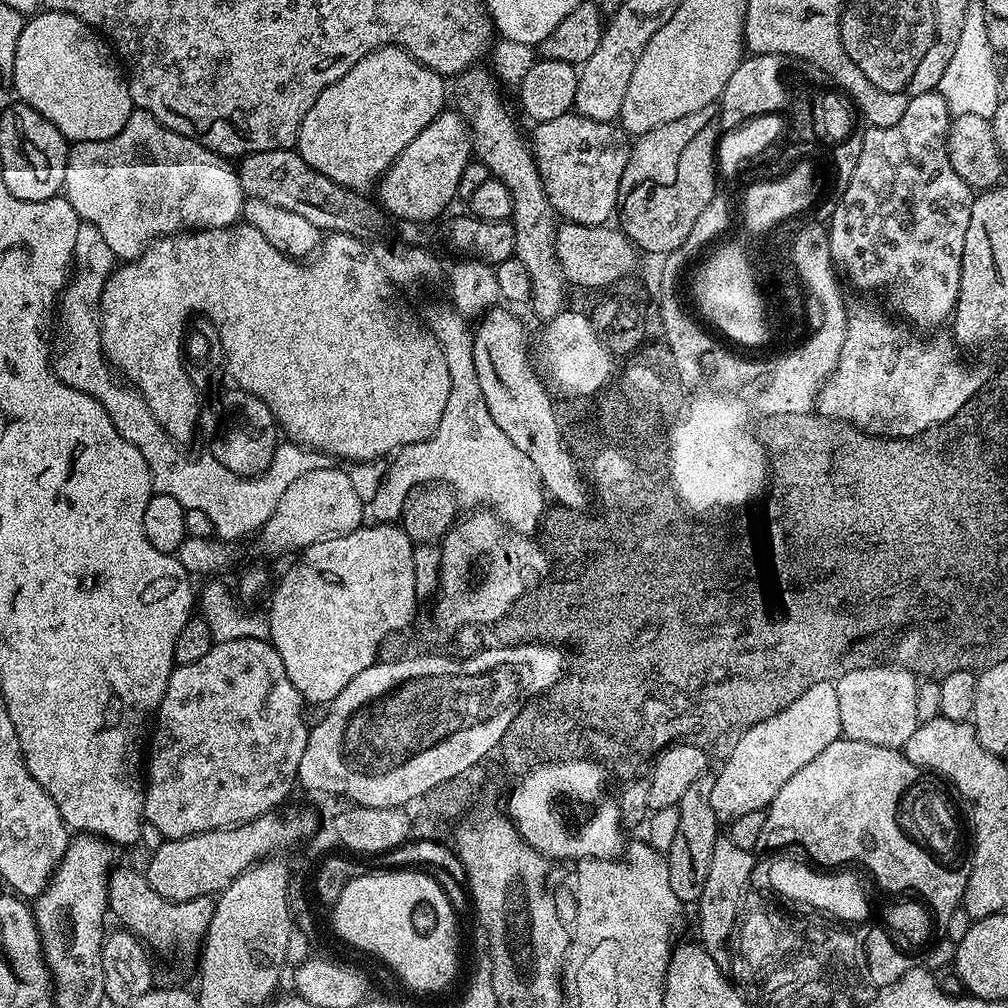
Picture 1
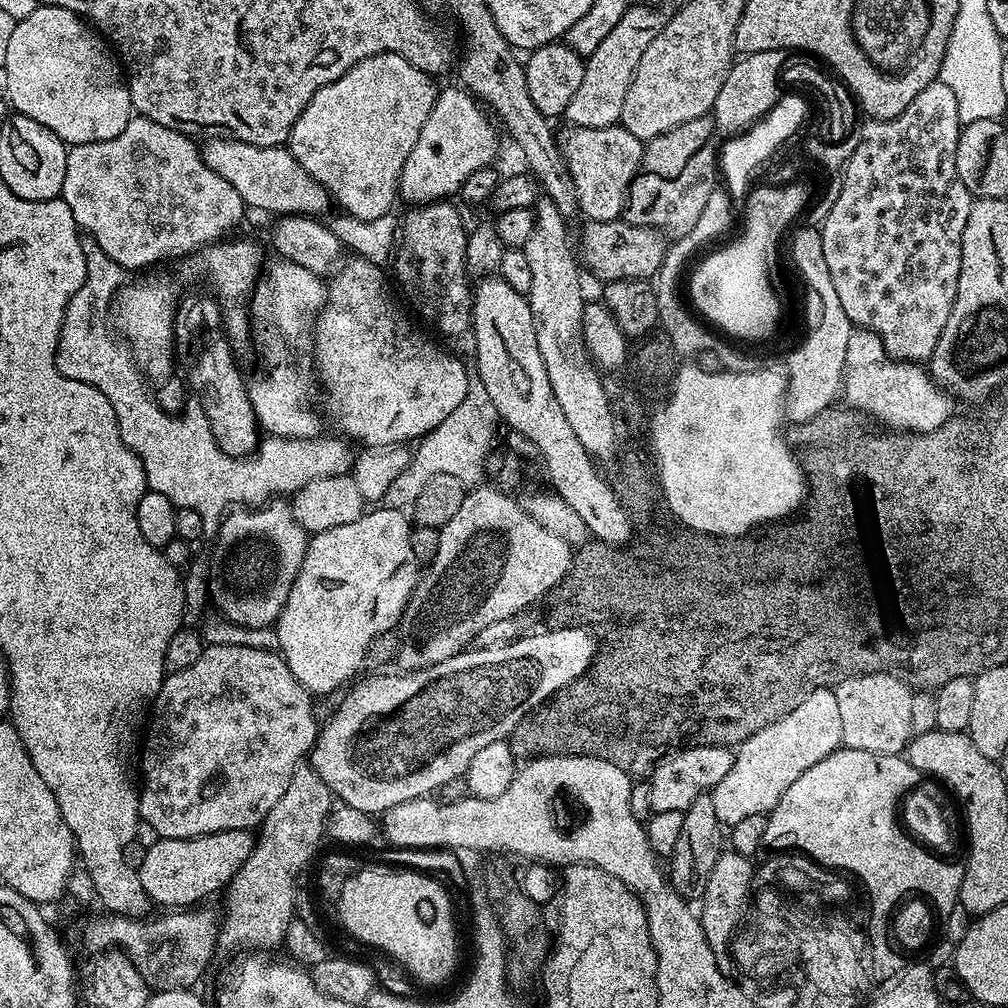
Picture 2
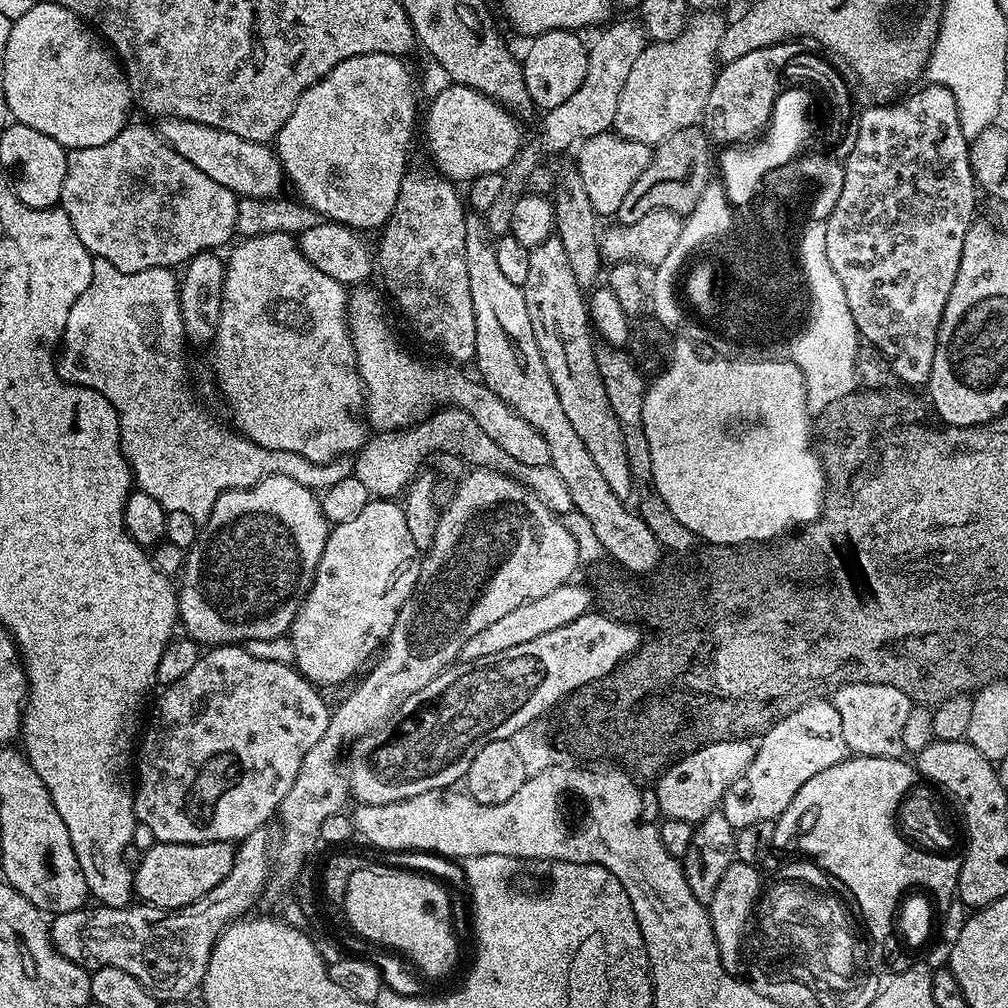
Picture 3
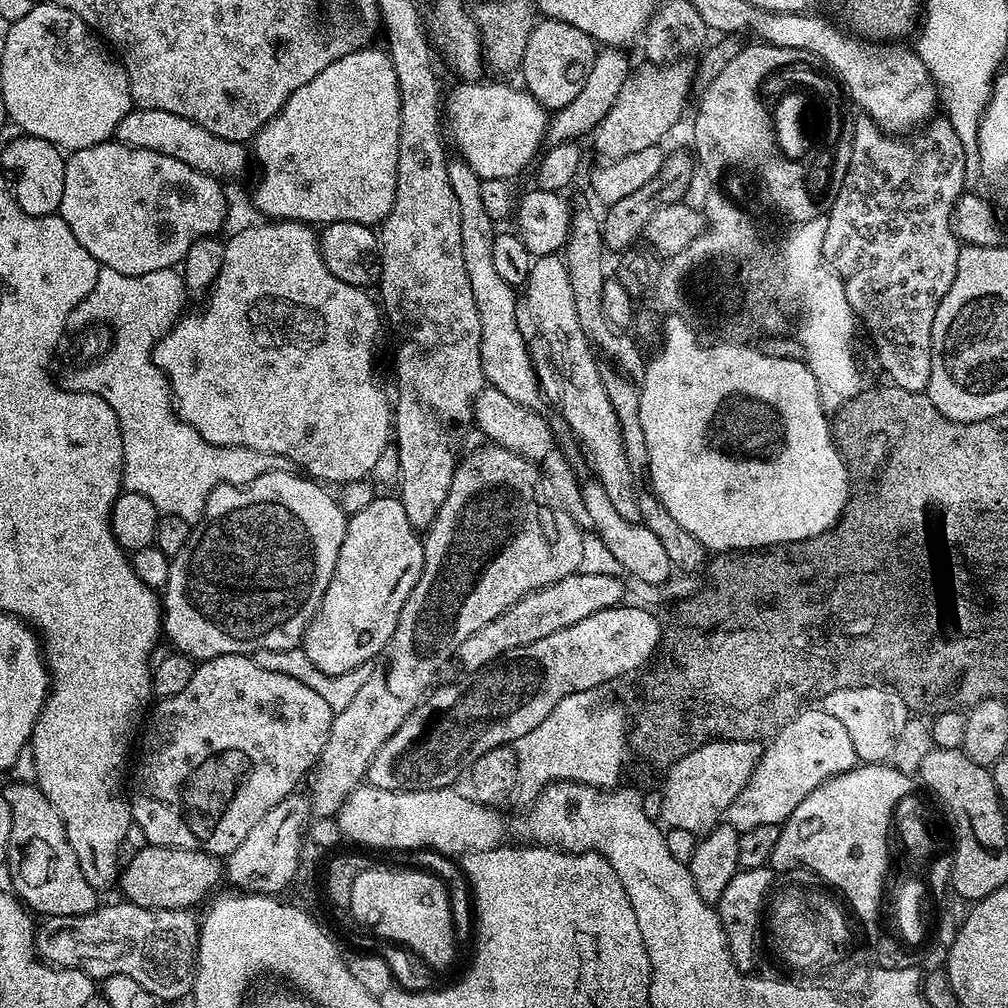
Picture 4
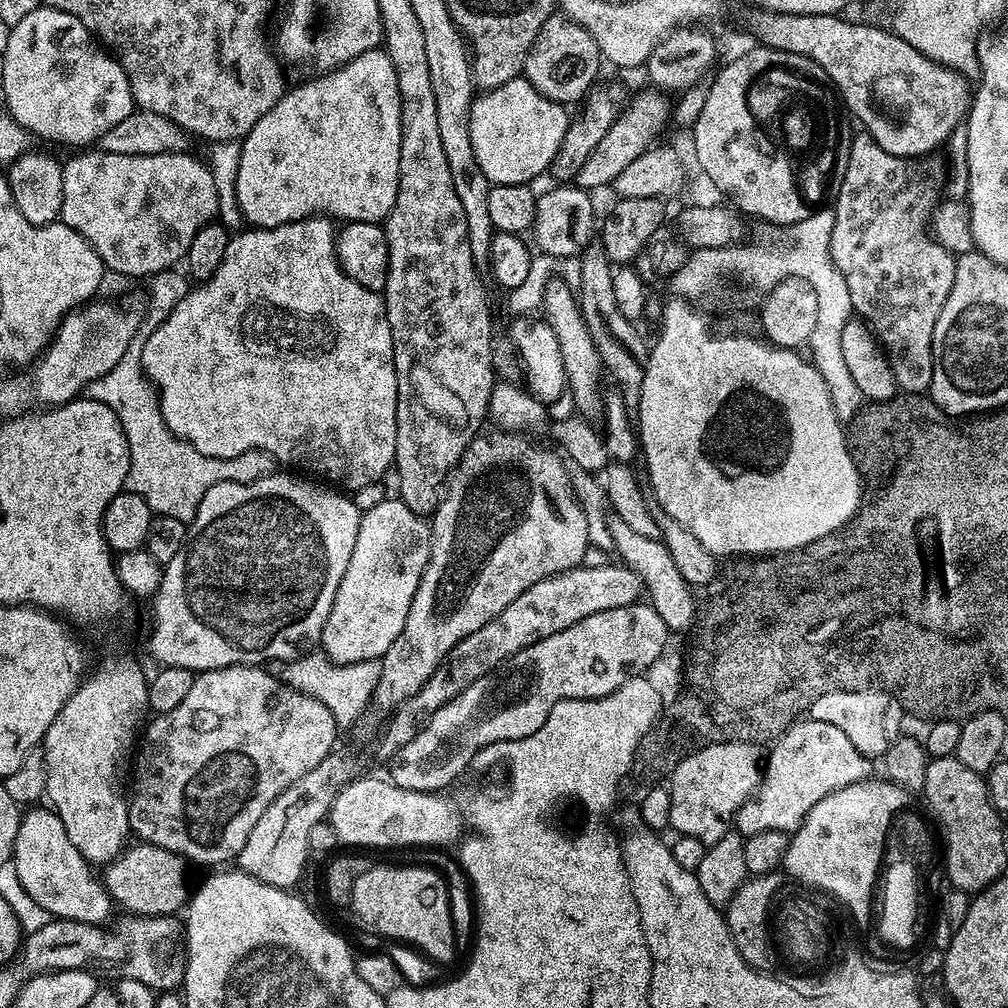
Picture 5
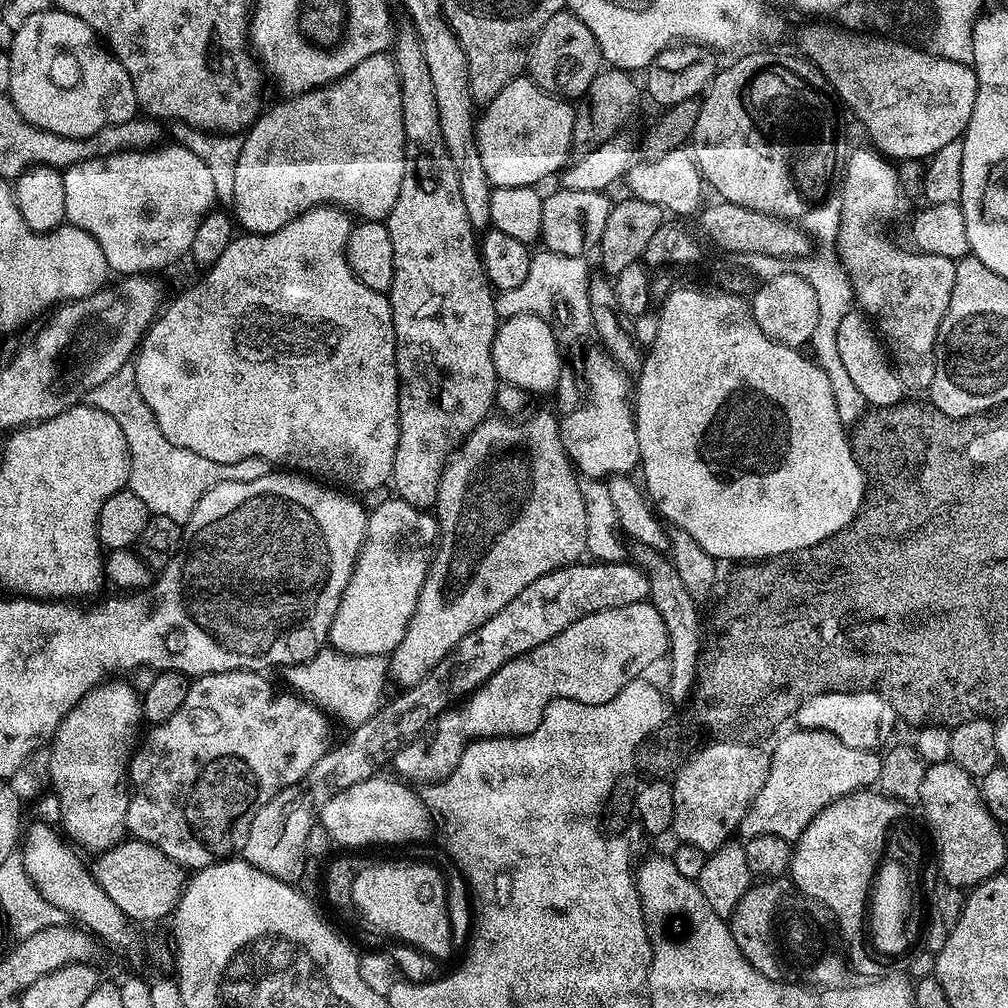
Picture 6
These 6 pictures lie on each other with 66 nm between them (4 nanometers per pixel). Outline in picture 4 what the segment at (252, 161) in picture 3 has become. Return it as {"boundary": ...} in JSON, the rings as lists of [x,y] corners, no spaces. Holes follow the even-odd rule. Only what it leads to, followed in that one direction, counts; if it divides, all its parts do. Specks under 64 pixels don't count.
{"boundary":[[[133,108],[116,127],[115,139],[132,148],[150,149],[156,153],[166,154],[167,157],[176,158],[192,169],[208,176],[215,176],[219,180],[239,179],[247,164],[250,164],[249,151],[247,154],[247,147],[241,141],[218,138],[197,123],[166,110]]]}

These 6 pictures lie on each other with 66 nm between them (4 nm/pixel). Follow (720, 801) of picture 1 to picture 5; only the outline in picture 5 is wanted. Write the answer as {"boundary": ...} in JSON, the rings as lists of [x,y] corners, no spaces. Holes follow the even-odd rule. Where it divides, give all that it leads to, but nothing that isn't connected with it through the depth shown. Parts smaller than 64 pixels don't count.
{"boundary":[[[801,718],[790,725],[771,748],[772,753],[767,753],[762,768],[759,787],[738,809],[735,817],[735,831],[745,838],[762,834],[762,830],[791,834],[804,821],[806,814],[810,814],[815,804],[822,802],[822,798],[834,790],[857,784],[873,775],[873,761],[863,756],[854,742],[842,734],[842,730],[830,726],[828,722]]]}

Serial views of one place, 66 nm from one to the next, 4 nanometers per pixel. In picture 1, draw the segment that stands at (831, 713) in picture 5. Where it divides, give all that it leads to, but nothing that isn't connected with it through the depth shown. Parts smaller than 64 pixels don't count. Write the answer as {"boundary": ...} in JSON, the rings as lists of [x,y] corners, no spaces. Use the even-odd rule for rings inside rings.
{"boundary":[[[876,664],[873,668],[842,674],[835,681],[841,733],[850,740],[903,749],[918,723],[918,710],[914,706],[917,683],[913,673],[890,664]]]}

